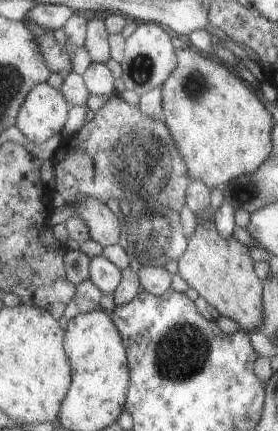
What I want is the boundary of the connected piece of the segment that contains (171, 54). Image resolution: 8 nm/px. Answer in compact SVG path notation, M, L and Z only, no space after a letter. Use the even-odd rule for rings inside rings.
M141 22L125 41L124 57L120 62L123 68L121 78L127 89L133 89L143 96L155 87L162 86L169 79L172 72L179 66L177 59L171 37L163 26L154 22Z

